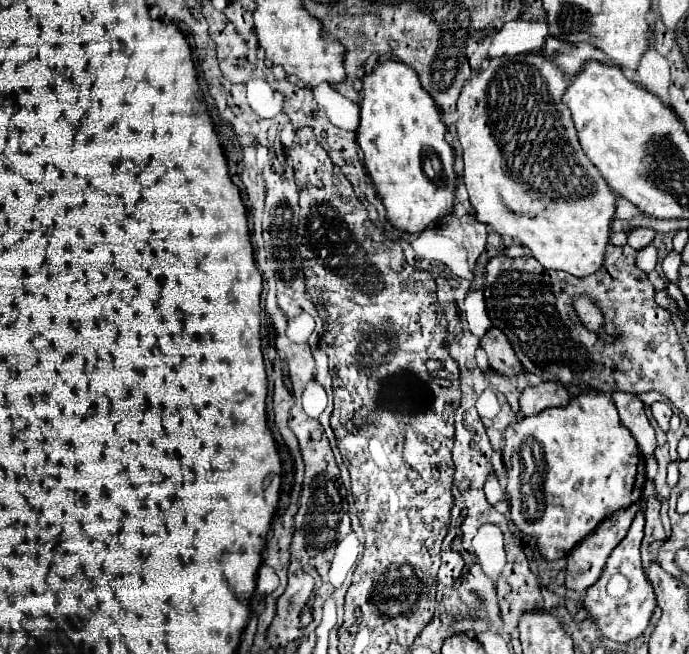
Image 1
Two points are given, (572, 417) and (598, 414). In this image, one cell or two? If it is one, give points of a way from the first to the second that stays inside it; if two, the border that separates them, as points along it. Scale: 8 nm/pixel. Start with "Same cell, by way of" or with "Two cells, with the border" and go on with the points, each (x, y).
Same cell, by way of (579, 414)

